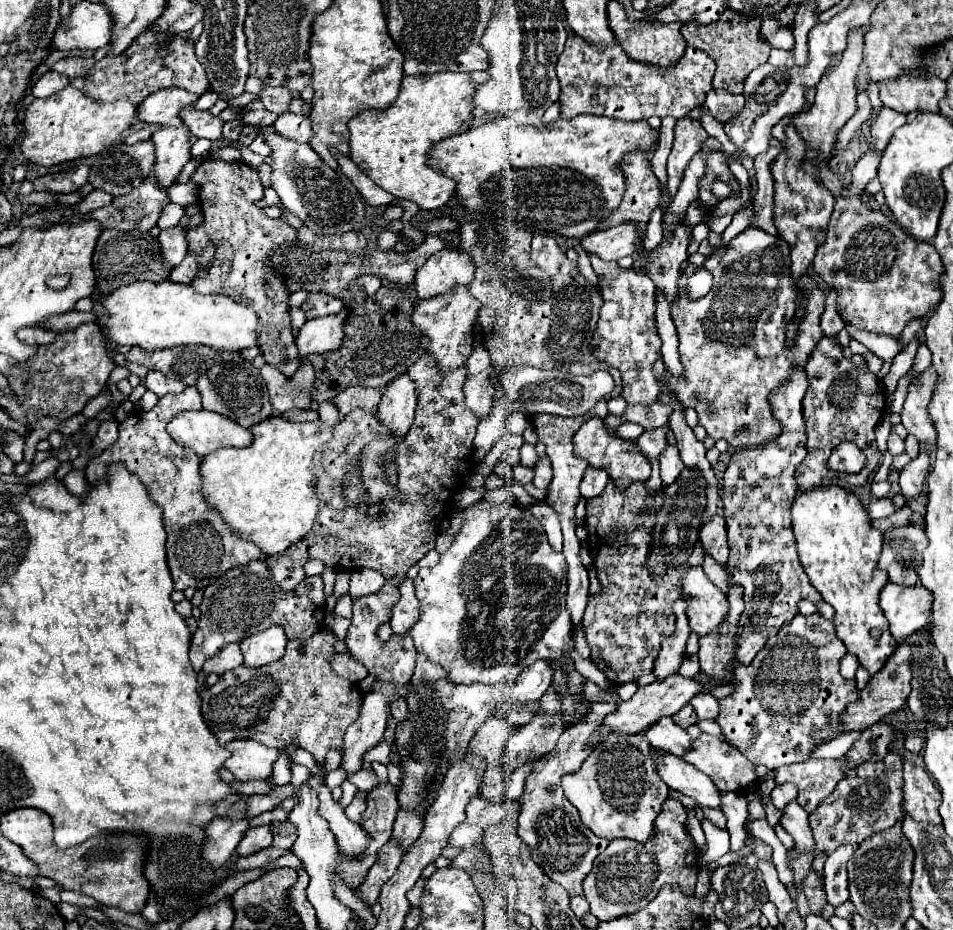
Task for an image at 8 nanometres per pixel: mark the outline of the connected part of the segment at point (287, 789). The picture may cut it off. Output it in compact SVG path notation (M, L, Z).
M274 786L274 792L270 796L248 796L246 814L252 818L252 816L258 816L262 812L274 810L288 796L292 796L292 786Z

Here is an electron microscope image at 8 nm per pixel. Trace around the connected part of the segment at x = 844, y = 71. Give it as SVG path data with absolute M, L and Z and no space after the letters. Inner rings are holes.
M858 26L848 32L848 48L842 52L842 60L826 70L826 74L820 78L816 86L816 98L808 112L800 112L794 116L786 116L782 122L774 126L774 138L786 140L786 126L794 126L802 140L806 142L806 156L802 158L802 170L806 174L812 174L820 182L820 164L828 164L834 156L834 146L838 140L838 132L842 126L854 116L856 112L856 74L862 64L862 46L864 46L864 34L868 32L868 26Z

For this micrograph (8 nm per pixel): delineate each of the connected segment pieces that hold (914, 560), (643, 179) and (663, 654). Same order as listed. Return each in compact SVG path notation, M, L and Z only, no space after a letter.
M902 526L884 532L884 548L878 568L886 570L890 582L904 586L918 586L918 566L922 564L922 552L928 538L918 526Z
M642 152L626 154L622 166L624 166L624 174L626 174L626 194L624 194L618 210L612 212L610 218L606 218L600 224L600 230L634 220L636 224L640 224L640 230L644 234L652 210L660 202L658 180L656 180L654 172L650 170L648 158Z
M678 598L672 606L674 610L674 616L676 616L676 630L662 640L662 650L656 658L656 664L654 664L654 674L658 680L664 680L668 678L670 674L678 672L680 664L682 664L682 658L684 658L684 648L686 648L686 640L690 636L690 624L688 624L688 618L686 618L686 606L688 606L690 598Z

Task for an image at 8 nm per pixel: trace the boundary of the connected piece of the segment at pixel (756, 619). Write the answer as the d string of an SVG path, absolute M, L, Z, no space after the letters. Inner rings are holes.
M796 370L790 376L790 382L774 390L770 402L774 414L780 414L784 426L782 434L764 446L736 450L722 478L722 502L730 546L726 572L732 582L744 586L746 604L740 616L740 638L736 652L736 660L742 664L750 664L766 646L766 640L778 634L778 630L798 614L800 600L810 600L814 604L822 602L822 596L810 584L802 564L798 562L790 524L790 504L798 492L798 486L794 486L794 472L806 456L806 426L802 414L802 398L806 388L806 372ZM746 638L756 642L742 642Z

